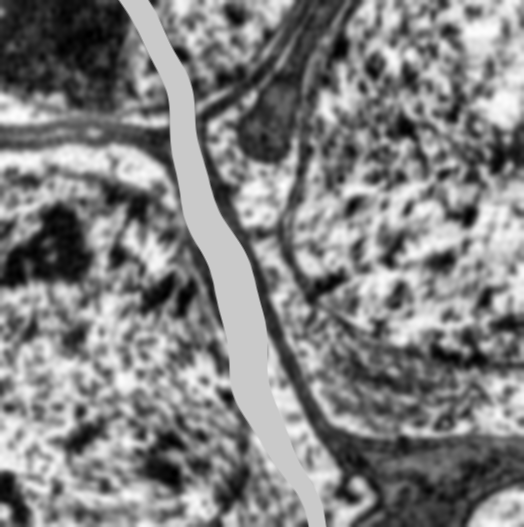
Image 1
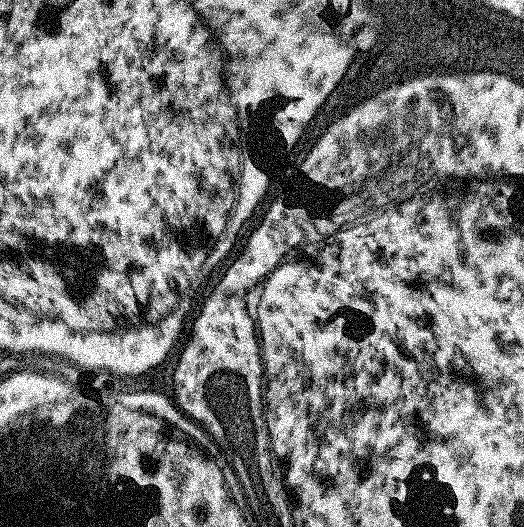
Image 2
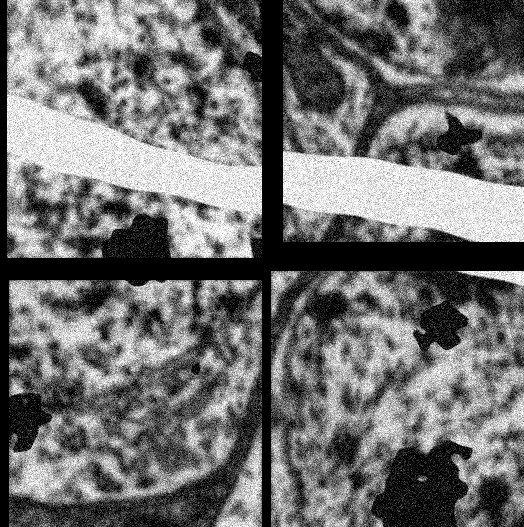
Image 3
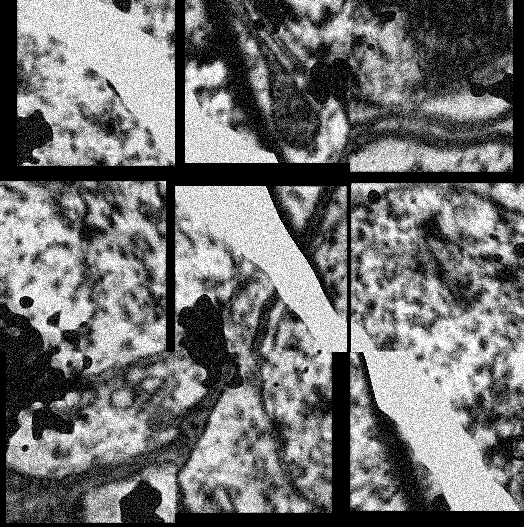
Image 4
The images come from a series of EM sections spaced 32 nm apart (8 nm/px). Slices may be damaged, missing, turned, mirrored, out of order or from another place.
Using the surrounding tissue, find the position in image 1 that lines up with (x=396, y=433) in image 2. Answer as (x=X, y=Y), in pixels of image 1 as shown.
(x=436, y=103)

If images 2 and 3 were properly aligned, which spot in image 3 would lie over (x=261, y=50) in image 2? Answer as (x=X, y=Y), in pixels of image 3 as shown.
(x=277, y=525)

